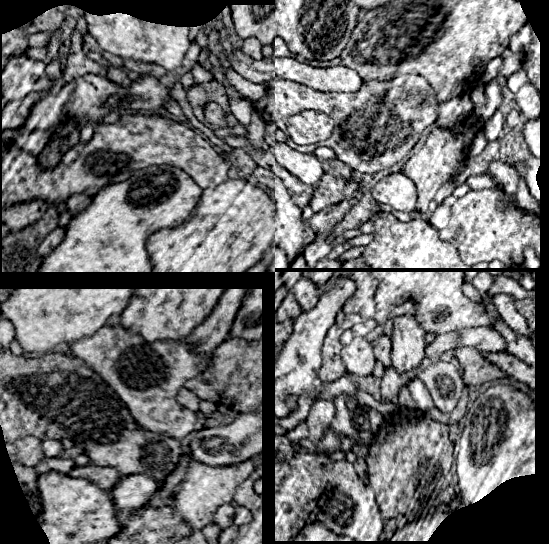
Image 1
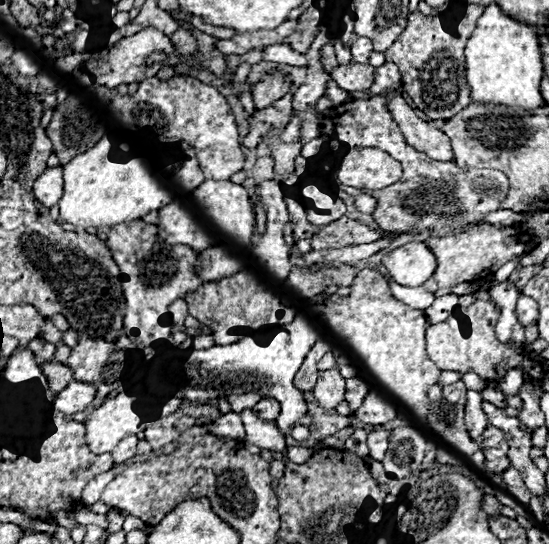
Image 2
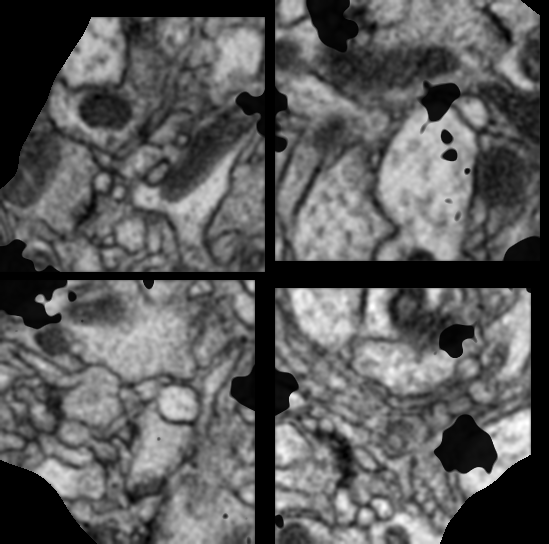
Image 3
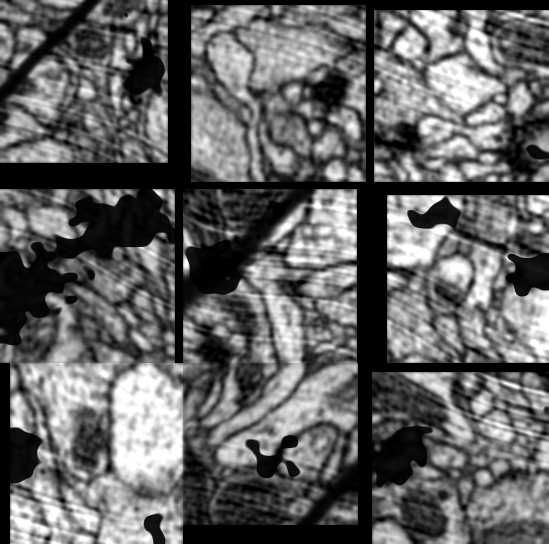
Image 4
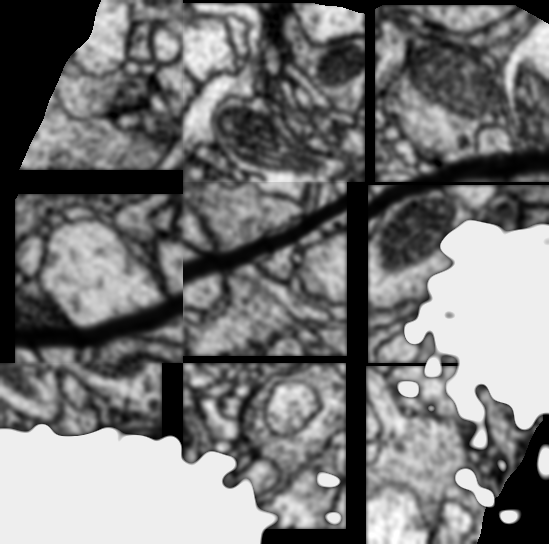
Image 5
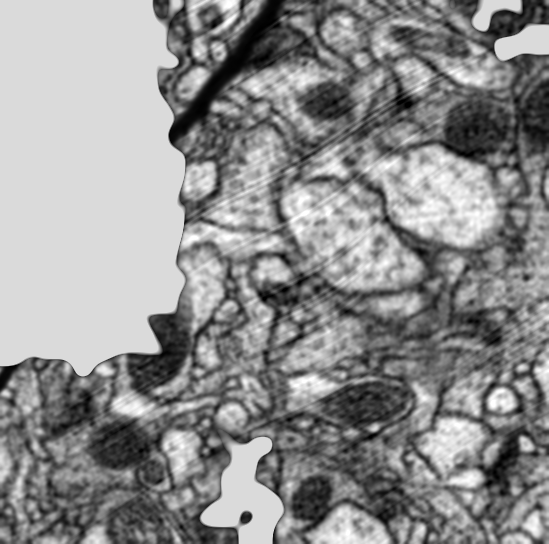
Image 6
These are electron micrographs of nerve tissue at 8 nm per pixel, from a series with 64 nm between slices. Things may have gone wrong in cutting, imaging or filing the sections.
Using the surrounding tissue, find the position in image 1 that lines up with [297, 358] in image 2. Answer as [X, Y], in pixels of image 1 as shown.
[317, 356]

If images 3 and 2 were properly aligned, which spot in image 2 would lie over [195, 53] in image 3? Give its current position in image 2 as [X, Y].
[133, 457]

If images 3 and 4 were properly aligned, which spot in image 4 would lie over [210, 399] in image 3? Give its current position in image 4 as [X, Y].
[202, 34]

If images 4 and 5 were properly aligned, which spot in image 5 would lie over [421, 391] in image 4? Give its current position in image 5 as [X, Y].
[304, 173]

